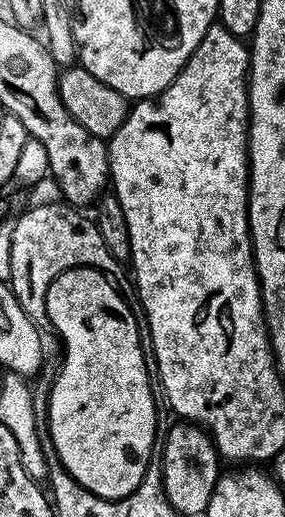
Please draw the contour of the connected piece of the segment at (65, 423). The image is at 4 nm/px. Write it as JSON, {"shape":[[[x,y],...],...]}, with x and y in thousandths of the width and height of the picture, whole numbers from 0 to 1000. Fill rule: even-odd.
{"shape":[[[260,516],[204,532],[172,551],[165,561],[165,623],[182,634],[193,631],[196,644],[221,654],[221,712],[204,712],[193,741],[182,745],[179,766],[168,772],[168,834],[182,845],[186,868],[196,870],[214,899],[263,934],[281,934],[295,946],[319,956],[337,956],[340,961],[435,965],[442,957],[474,952],[481,938],[495,938],[516,903],[537,892],[530,870],[540,865],[547,870],[551,841],[544,849],[544,764],[530,758],[530,733],[516,727],[523,694],[495,675],[495,660],[488,658],[491,619],[481,609],[474,617],[456,590],[418,573],[418,563],[400,553],[414,555],[379,534],[344,524],[337,516]]]}

